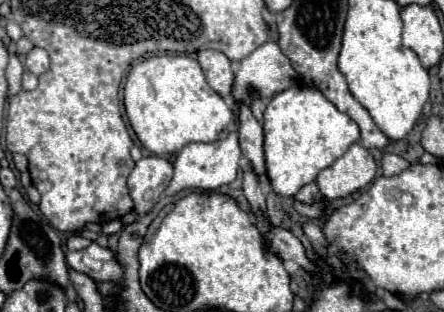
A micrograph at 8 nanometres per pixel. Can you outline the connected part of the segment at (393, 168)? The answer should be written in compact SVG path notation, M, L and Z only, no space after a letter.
M384 153L382 155L382 171L386 177L390 175L398 175L400 171L406 171L410 167L410 163L398 155L392 155L392 153Z

